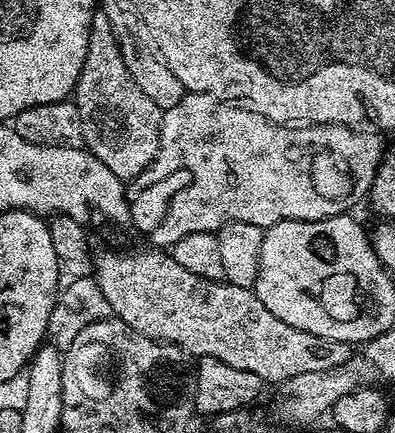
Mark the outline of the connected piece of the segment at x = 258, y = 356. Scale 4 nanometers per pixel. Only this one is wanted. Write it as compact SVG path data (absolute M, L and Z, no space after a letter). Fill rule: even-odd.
M159 248L147 250L103 250L98 251L93 262L95 283L105 292L112 315L120 318L129 328L141 332L159 342L168 342L179 346L188 355L195 358L216 358L233 368L245 368L253 376L261 376L264 384L278 384L293 376L302 376L304 372L325 372L346 366L352 361L353 350L346 342L329 340L325 336L313 336L313 332L301 332L277 320L254 292L240 286L233 286L226 280L214 282L201 276L193 276L186 268L181 268L170 253Z

